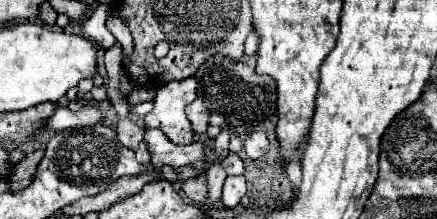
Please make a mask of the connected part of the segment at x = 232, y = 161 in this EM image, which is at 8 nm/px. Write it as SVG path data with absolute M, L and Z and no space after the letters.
M229 153L229 157L223 159L223 169L229 175L243 175L243 171L245 171L243 169L243 159L239 155L235 155L235 153Z

